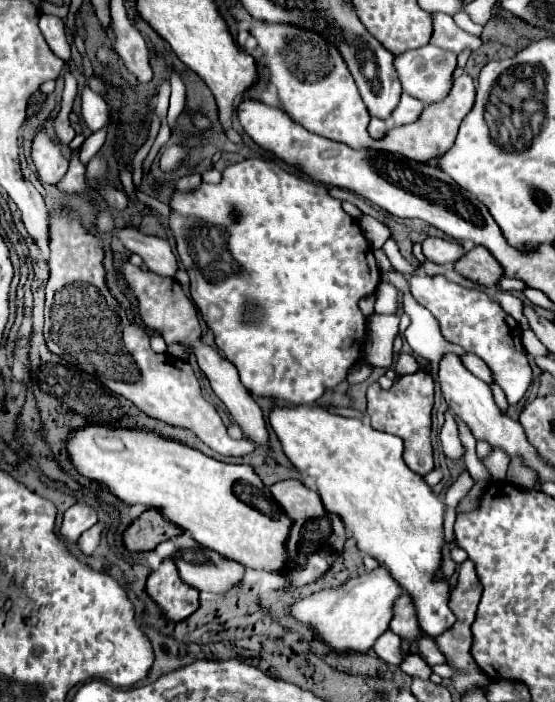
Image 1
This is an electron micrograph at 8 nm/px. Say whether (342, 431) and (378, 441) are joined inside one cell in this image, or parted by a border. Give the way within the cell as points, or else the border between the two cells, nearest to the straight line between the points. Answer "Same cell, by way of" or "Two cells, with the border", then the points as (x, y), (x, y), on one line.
Same cell, by way of (376, 443)

